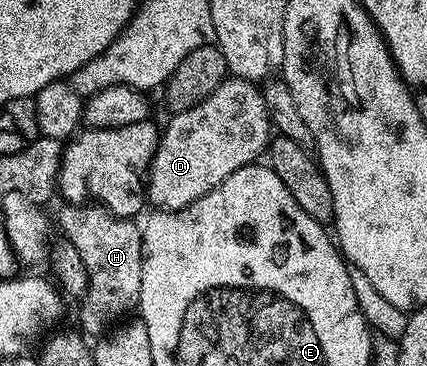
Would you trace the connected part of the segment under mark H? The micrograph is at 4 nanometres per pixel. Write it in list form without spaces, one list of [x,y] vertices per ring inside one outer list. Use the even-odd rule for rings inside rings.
[[[66,204],[59,213],[62,231],[88,271],[88,292],[81,300],[80,330],[99,337],[115,322],[132,314],[141,301],[142,239],[134,220],[119,218],[99,205]],[[133,310],[133,312],[131,312]],[[89,334],[89,335],[88,335]]]

